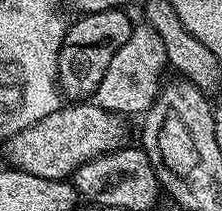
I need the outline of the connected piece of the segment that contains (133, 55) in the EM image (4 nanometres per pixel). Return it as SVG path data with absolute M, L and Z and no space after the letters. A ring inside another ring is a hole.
M139 24L132 31L128 43L116 51L112 63L108 63L108 71L104 71L104 79L100 79L100 87L96 94L96 103L110 113L127 115L126 113L145 114L146 110L158 98L158 90L164 84L162 72L167 72L168 62L164 43L160 35L148 24Z

